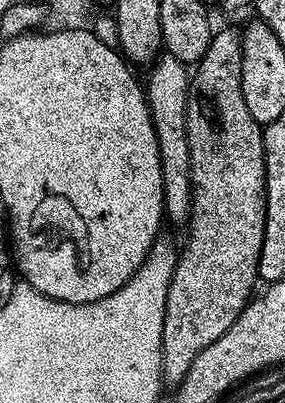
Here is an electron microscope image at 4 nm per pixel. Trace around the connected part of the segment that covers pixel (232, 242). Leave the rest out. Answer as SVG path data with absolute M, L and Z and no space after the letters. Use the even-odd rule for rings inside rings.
M224 27L221 31L219 28L213 34L206 53L200 58L200 62L195 64L190 75L192 88L188 90L188 104L186 105L186 137L190 141L192 212L186 224L188 244L179 248L174 277L170 281L170 293L166 297L166 317L162 329L162 379L165 384L179 385L182 382L190 365L194 365L194 357L198 357L198 353L202 353L202 349L206 349L206 345L214 345L214 341L218 341L218 337L222 337L222 333L226 333L226 329L230 329L230 325L234 325L234 321L257 290L256 283L258 284L260 274L258 261L262 253L264 226L266 225L264 216L264 133L262 124L254 121L254 117L250 117L250 109L246 109L246 97L242 97L242 41L240 36L241 32L237 28L236 31L232 27Z

